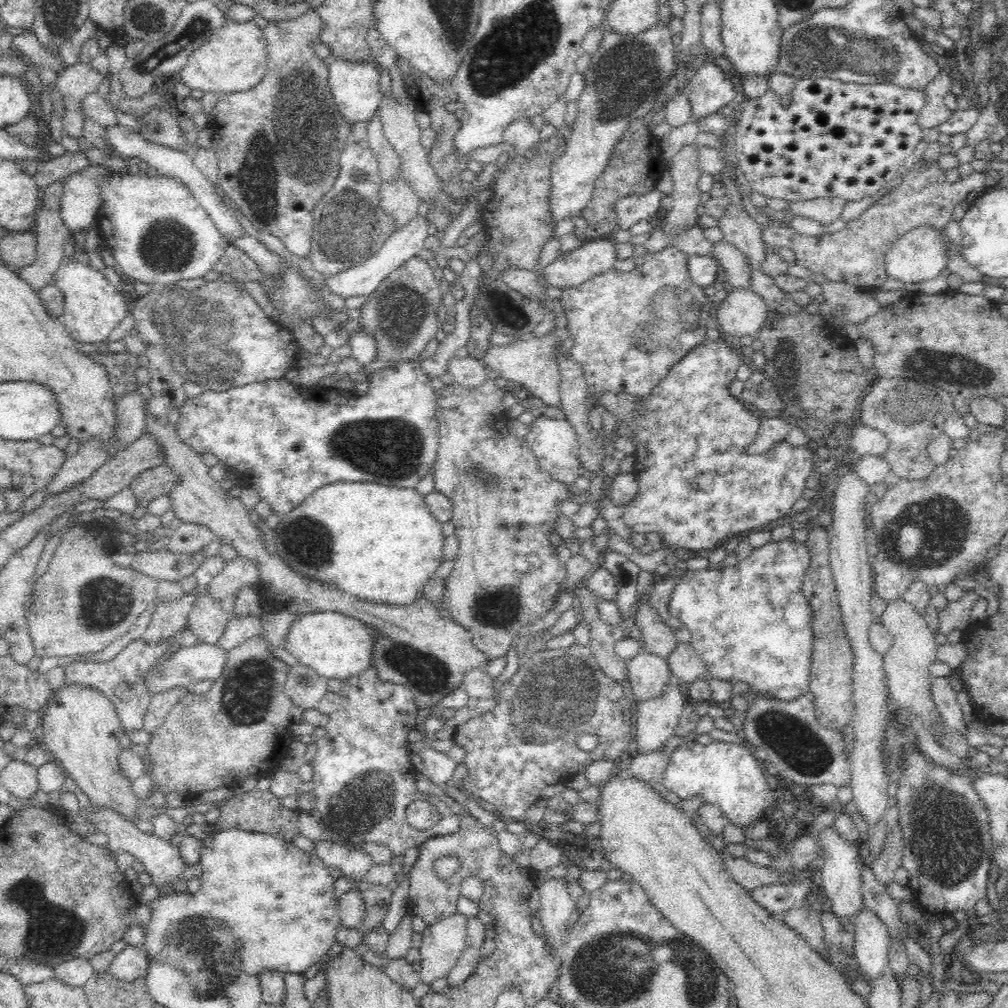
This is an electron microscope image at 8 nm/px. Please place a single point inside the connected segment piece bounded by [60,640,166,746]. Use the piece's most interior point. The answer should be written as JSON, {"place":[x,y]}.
{"place":[123,679]}

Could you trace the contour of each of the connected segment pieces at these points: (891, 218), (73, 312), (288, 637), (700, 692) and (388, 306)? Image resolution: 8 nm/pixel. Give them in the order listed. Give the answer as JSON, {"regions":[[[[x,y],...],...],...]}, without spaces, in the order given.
{"regions":[[[[930,160],[928,164],[914,164],[910,170],[904,172],[904,180],[898,188],[894,188],[890,194],[882,196],[878,202],[874,202],[870,208],[866,208],[856,220],[846,222],[846,226],[840,232],[834,234],[820,234],[820,236],[802,236],[792,226],[760,226],[760,240],[764,244],[766,252],[778,252],[778,248],[790,248],[796,254],[796,266],[808,268],[814,274],[826,276],[828,282],[846,282],[854,288],[882,288],[888,280],[884,258],[886,252],[896,244],[902,236],[906,236],[912,230],[928,228],[938,234],[940,246],[946,252],[948,258],[954,258],[954,244],[946,236],[946,226],[952,220],[952,210],[956,204],[964,202],[970,192],[982,192],[988,188],[984,184],[984,172],[972,172],[966,178],[960,178],[958,182],[948,182],[946,172],[936,164],[936,160]]],[[[80,250],[80,254],[64,258],[54,282],[64,296],[62,322],[64,322],[64,326],[68,326],[68,334],[72,334],[72,338],[76,338],[76,342],[82,342],[82,344],[104,344],[104,342],[108,342],[110,334],[126,318],[128,304],[122,298],[124,294],[120,294],[104,278],[102,270],[94,270],[90,266],[90,258],[88,258],[86,250]]],[[[312,610],[294,616],[280,638],[280,646],[290,652],[300,664],[312,668],[328,680],[344,680],[370,668],[368,650],[372,648],[372,632],[362,622],[342,616],[332,610]]],[[[792,538],[784,542],[770,542],[752,552],[744,562],[738,562],[720,570],[686,570],[686,574],[676,580],[672,594],[672,614],[684,622],[684,628],[692,632],[690,644],[704,664],[704,674],[688,680],[684,686],[686,698],[692,702],[712,702],[712,692],[708,680],[724,680],[732,686],[736,682],[746,682],[750,688],[750,698],[794,702],[808,694],[810,688],[810,666],[814,648],[812,630],[812,602],[804,594],[804,580],[812,568],[812,558],[806,544],[798,544]]],[[[410,258],[400,268],[396,268],[382,284],[380,288],[364,298],[364,304],[360,308],[360,324],[364,330],[374,332],[376,346],[380,350],[378,362],[412,362],[418,360],[418,356],[426,350],[428,342],[436,338],[438,326],[436,310],[442,300],[440,284],[434,278],[434,270],[428,266],[426,260]]]]}

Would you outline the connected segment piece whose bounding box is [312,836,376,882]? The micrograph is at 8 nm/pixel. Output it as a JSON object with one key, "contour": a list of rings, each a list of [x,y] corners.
{"contour":[[[330,836],[312,842],[312,852],[328,866],[342,870],[354,882],[364,882],[370,866],[376,864],[374,858],[364,850],[348,850],[342,844],[332,842]]]}

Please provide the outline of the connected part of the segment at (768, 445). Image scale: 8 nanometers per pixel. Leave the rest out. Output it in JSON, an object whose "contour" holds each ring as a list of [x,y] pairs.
{"contour":[[[760,416],[758,418],[758,434],[754,436],[754,440],[746,446],[744,452],[748,454],[764,454],[770,452],[774,446],[786,442],[790,430],[794,430],[786,418],[768,418],[768,416]]]}

